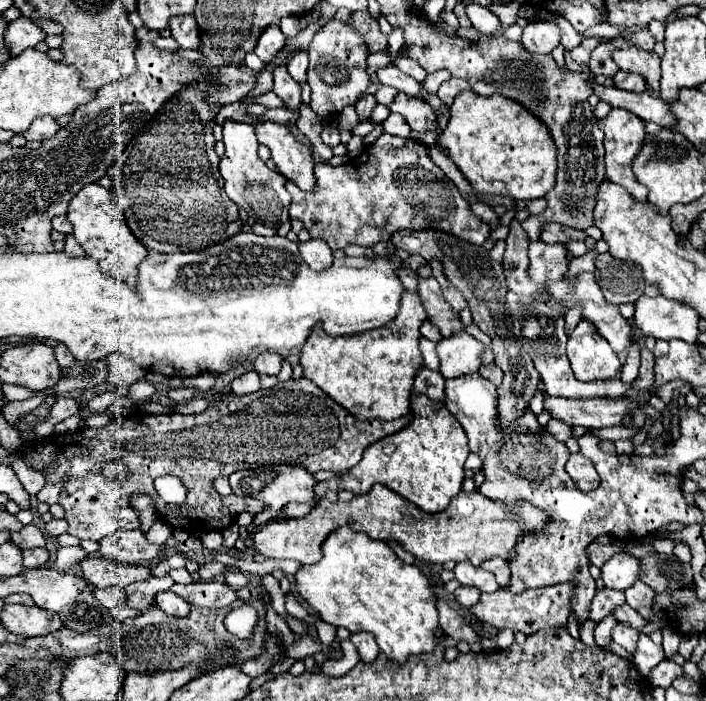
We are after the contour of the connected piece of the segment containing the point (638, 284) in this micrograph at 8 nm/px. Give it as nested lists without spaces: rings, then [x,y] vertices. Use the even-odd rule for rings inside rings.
[[[602,253],[594,259],[594,265],[596,283],[610,303],[634,303],[644,293],[642,269],[636,263],[614,259],[610,253]]]

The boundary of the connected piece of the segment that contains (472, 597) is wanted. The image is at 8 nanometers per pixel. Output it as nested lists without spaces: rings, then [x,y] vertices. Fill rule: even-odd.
[[[458,587],[458,589],[454,591],[454,597],[456,597],[456,601],[458,601],[460,605],[464,605],[464,607],[472,607],[472,605],[478,603],[478,599],[480,599],[480,591],[474,589],[474,587]]]

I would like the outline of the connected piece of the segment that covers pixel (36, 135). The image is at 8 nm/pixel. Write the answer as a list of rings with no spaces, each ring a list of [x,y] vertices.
[[[38,117],[22,135],[26,137],[26,141],[44,141],[44,139],[54,137],[58,129],[60,127],[52,117]]]

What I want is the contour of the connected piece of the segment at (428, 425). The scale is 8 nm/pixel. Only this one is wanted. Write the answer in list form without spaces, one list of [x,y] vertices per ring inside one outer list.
[[[412,395],[410,399],[414,419],[402,431],[380,439],[366,447],[362,461],[350,469],[348,475],[336,477],[330,491],[352,491],[354,495],[366,495],[374,483],[382,483],[392,489],[420,511],[438,513],[444,511],[454,495],[460,493],[464,483],[464,463],[470,453],[466,433],[460,423],[450,415],[444,403],[430,401],[426,395]]]

